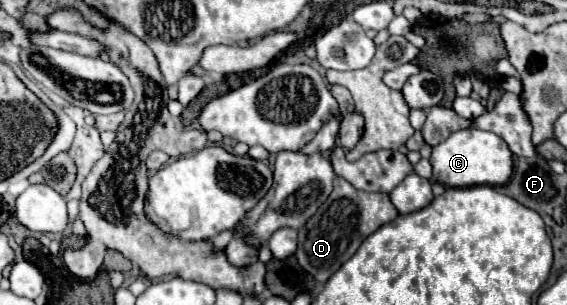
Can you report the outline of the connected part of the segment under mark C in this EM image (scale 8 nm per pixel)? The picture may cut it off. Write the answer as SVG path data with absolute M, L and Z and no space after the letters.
M470 128L470 130L458 130L450 134L448 140L440 142L430 156L430 164L434 170L434 178L442 182L444 186L452 188L466 188L474 184L488 184L488 186L504 186L508 178L512 176L514 164L512 164L512 152L508 144L486 130Z

